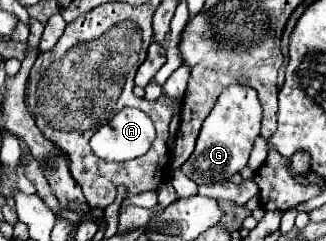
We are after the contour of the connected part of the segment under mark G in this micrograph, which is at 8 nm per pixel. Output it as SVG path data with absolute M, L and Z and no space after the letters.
M228 86L220 94L214 110L204 120L200 136L196 140L196 150L186 160L186 164L182 164L180 170L196 184L230 180L232 174L240 172L248 164L250 150L256 136L260 134L260 118L262 106L258 94L248 86Z

